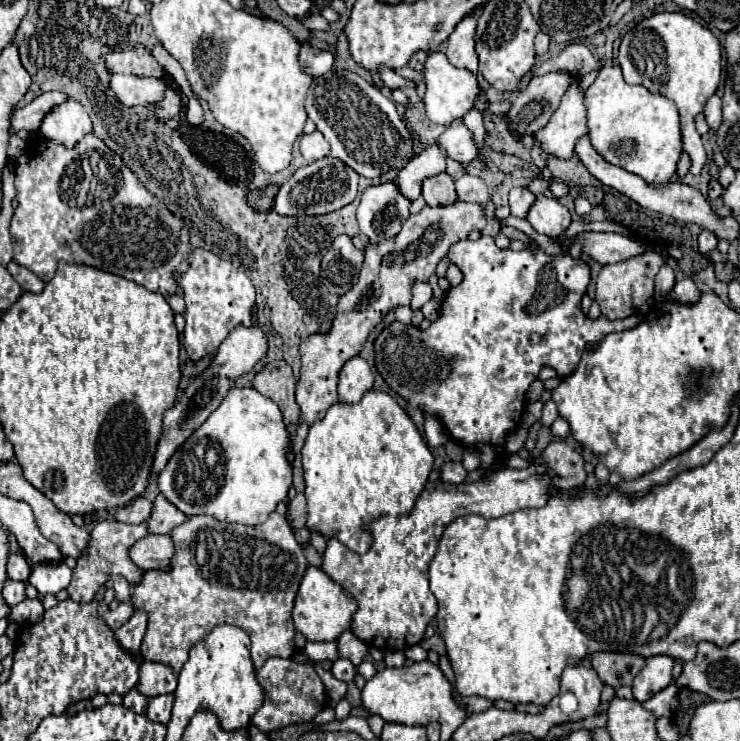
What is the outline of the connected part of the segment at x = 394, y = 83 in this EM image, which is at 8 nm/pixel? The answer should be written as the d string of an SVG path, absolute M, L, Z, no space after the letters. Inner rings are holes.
M380 66L380 68L378 68L378 74L380 74L380 78L382 78L384 86L388 86L388 88L404 88L404 86L414 86L410 80L406 80L406 78L398 76L394 70L390 70L390 68L386 68L386 66Z

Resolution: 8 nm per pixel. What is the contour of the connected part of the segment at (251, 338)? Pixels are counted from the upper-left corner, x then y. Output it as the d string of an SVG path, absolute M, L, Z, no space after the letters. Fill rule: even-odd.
M236 326L218 348L210 364L210 372L236 380L238 376L250 372L256 362L266 356L266 352L268 338L260 326Z

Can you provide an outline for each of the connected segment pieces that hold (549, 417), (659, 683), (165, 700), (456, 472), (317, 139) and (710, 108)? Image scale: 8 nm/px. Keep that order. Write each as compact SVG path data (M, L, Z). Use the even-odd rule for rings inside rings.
M550 400L548 404L544 404L544 410L542 410L542 426L552 426L552 422L558 418L558 410L556 410L556 404Z
M654 656L646 660L646 666L632 682L632 692L638 702L646 702L660 690L664 690L672 682L672 666L674 658L670 656Z
M162 694L156 698L150 698L150 706L146 710L146 718L152 722L168 724L172 716L172 704L174 704L174 694Z
M446 462L442 466L442 480L444 482L452 482L452 484L462 484L466 482L468 472L464 470L462 462Z
M316 130L316 132L312 132L312 134L308 134L308 136L302 138L302 142L300 142L300 152L302 152L302 156L304 156L308 162L314 162L314 160L320 160L320 158L328 156L328 154L330 154L330 146L328 146L328 142L324 140L324 136Z
M716 94L706 102L704 116L706 116L706 122L712 130L716 130L720 126L720 122L722 122L722 100Z

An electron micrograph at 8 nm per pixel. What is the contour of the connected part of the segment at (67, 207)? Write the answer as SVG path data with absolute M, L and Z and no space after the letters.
M86 134L72 150L54 140L46 140L30 152L30 156L22 154L16 160L16 190L18 208L14 210L10 222L14 260L32 270L44 282L52 280L56 274L56 264L64 260L68 264L86 264L118 274L162 296L182 296L176 274L184 274L190 266L188 256L192 246L188 226L182 218L176 218L146 186L142 186L140 178L122 162L122 158L108 150L108 146L94 134Z

